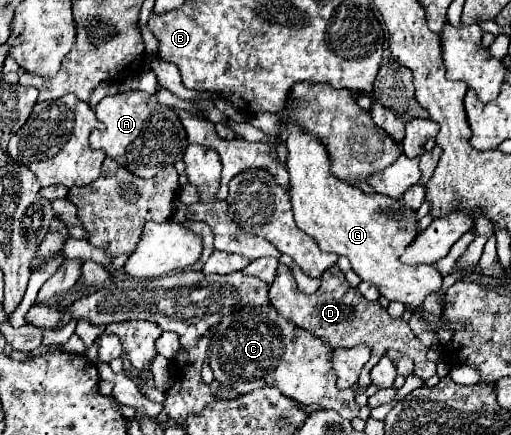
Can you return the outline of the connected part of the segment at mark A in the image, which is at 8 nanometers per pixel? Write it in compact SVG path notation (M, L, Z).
M127 91L105 97L95 107L97 121L101 123L89 137L91 149L103 149L107 157L117 161L129 173L137 177L153 177L163 167L183 159L187 149L187 135L175 117L175 111L157 103L155 95L145 91Z

